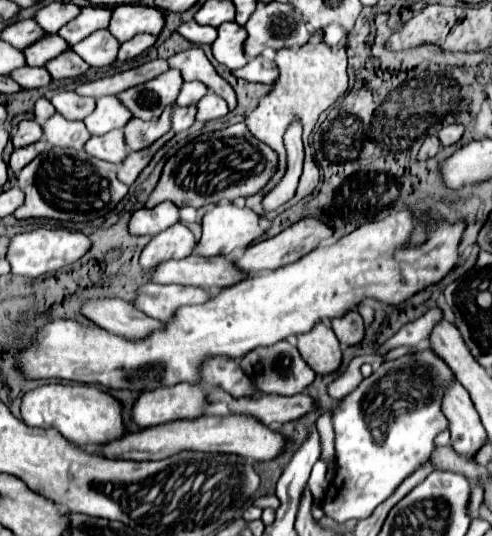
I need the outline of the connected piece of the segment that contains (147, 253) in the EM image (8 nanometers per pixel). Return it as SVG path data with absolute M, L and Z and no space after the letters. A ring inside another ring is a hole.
M176 222L172 228L166 228L158 236L152 236L152 240L142 250L140 266L144 272L148 272L168 258L186 258L192 254L194 246L194 234L184 224Z

